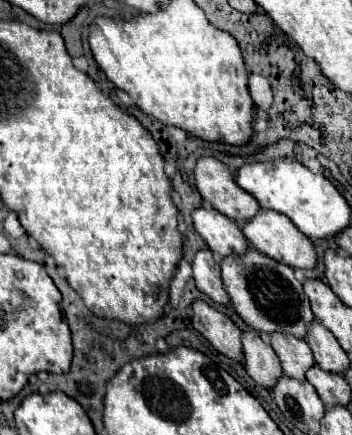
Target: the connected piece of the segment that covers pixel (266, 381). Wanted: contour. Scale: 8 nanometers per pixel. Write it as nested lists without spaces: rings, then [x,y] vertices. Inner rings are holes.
[[[243,331],[241,333],[243,343],[243,367],[247,375],[261,387],[271,389],[275,385],[277,377],[283,375],[279,357],[271,349],[269,343],[265,343],[257,331]]]

